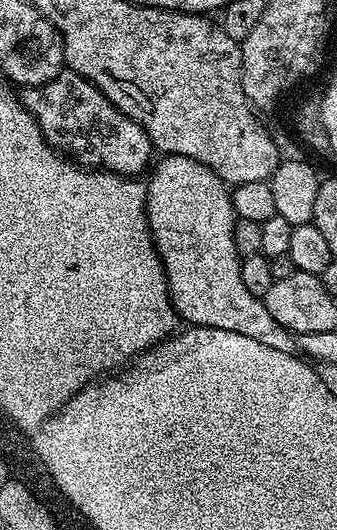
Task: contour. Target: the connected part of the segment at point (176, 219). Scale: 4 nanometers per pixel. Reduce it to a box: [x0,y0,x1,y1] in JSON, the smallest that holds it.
[146,154,298,350]

